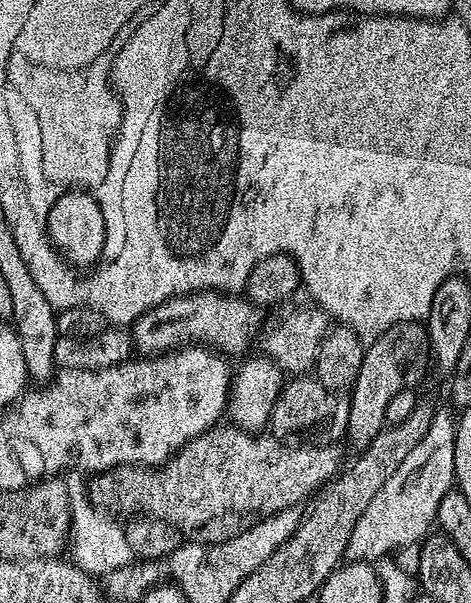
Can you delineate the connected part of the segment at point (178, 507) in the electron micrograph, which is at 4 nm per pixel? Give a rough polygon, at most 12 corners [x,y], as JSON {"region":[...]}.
{"region":[[220,424],[87,482],[109,515],[224,542],[340,473],[335,444]]}

